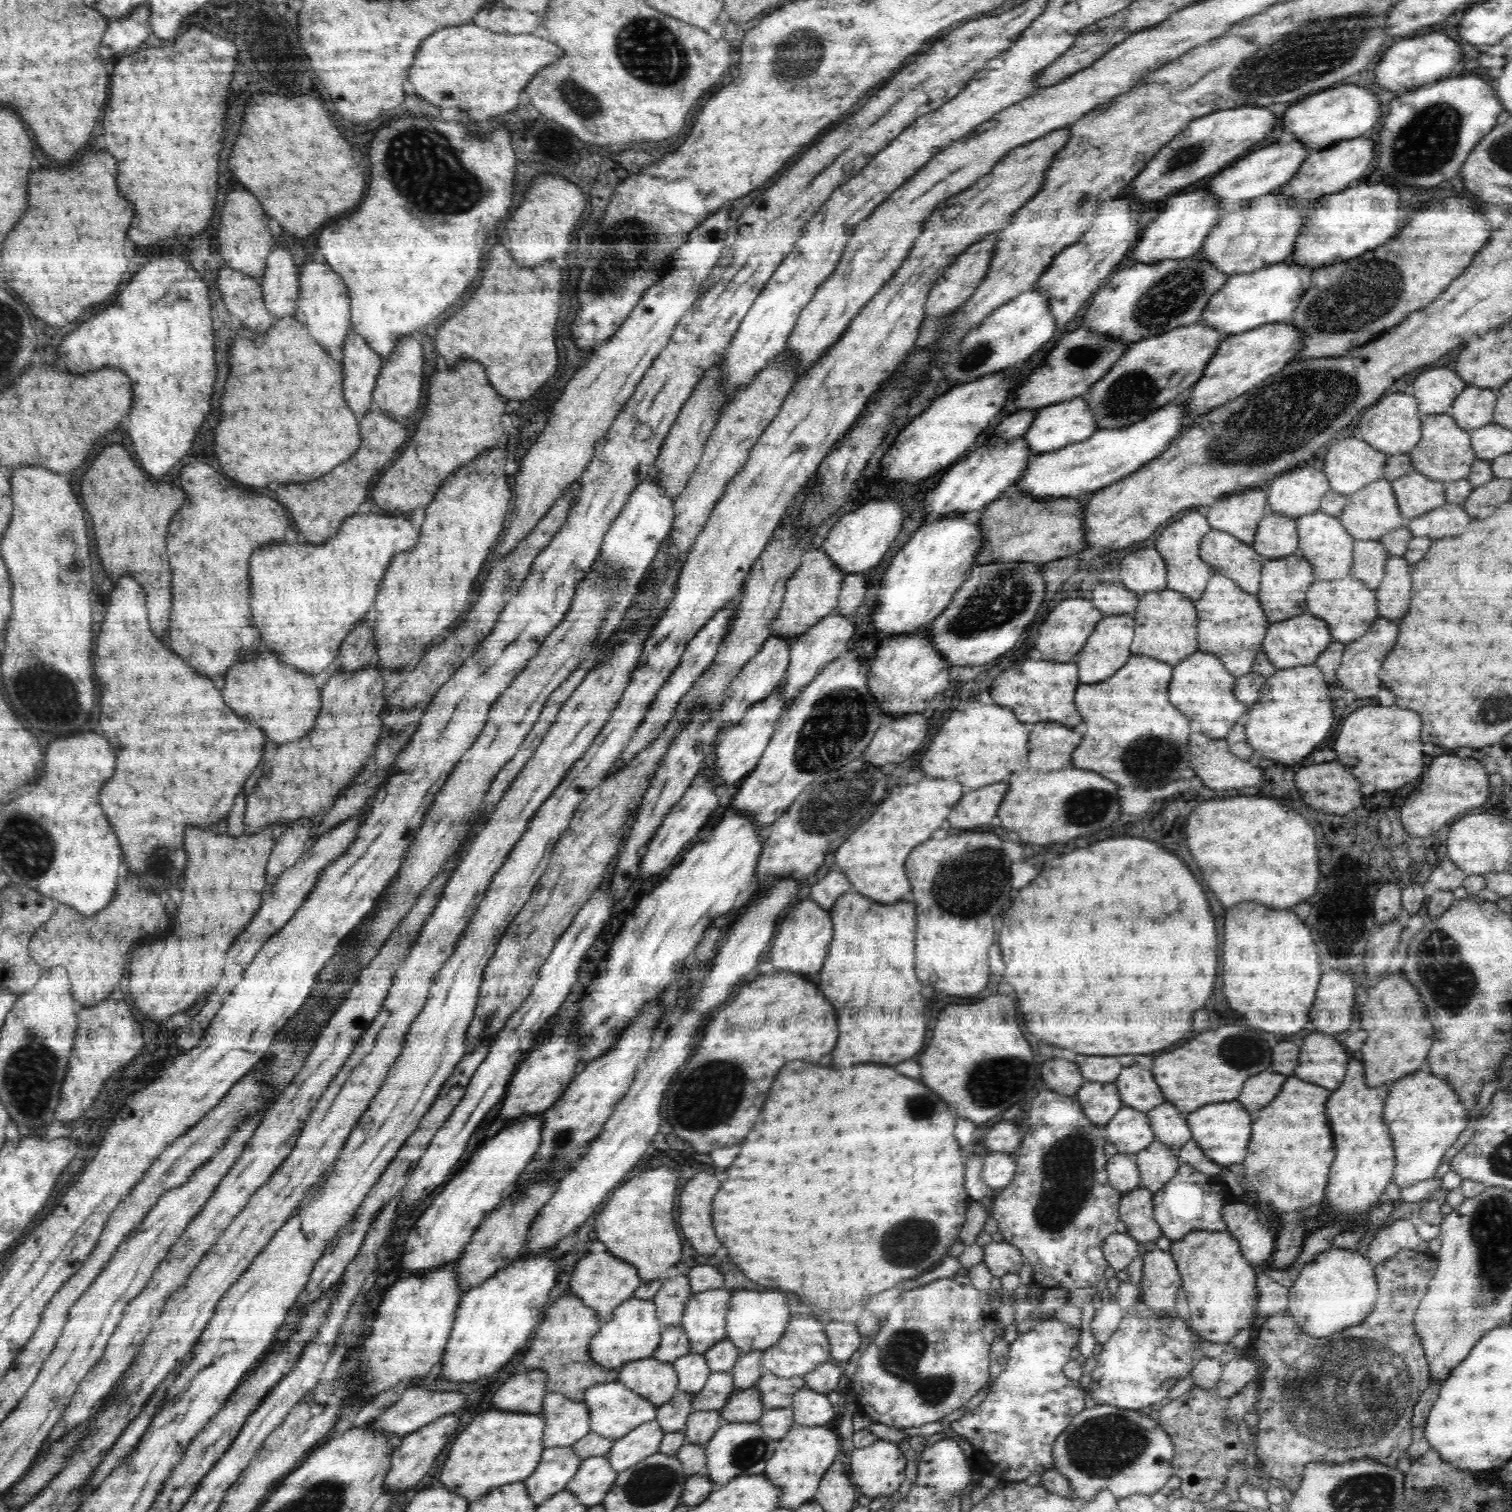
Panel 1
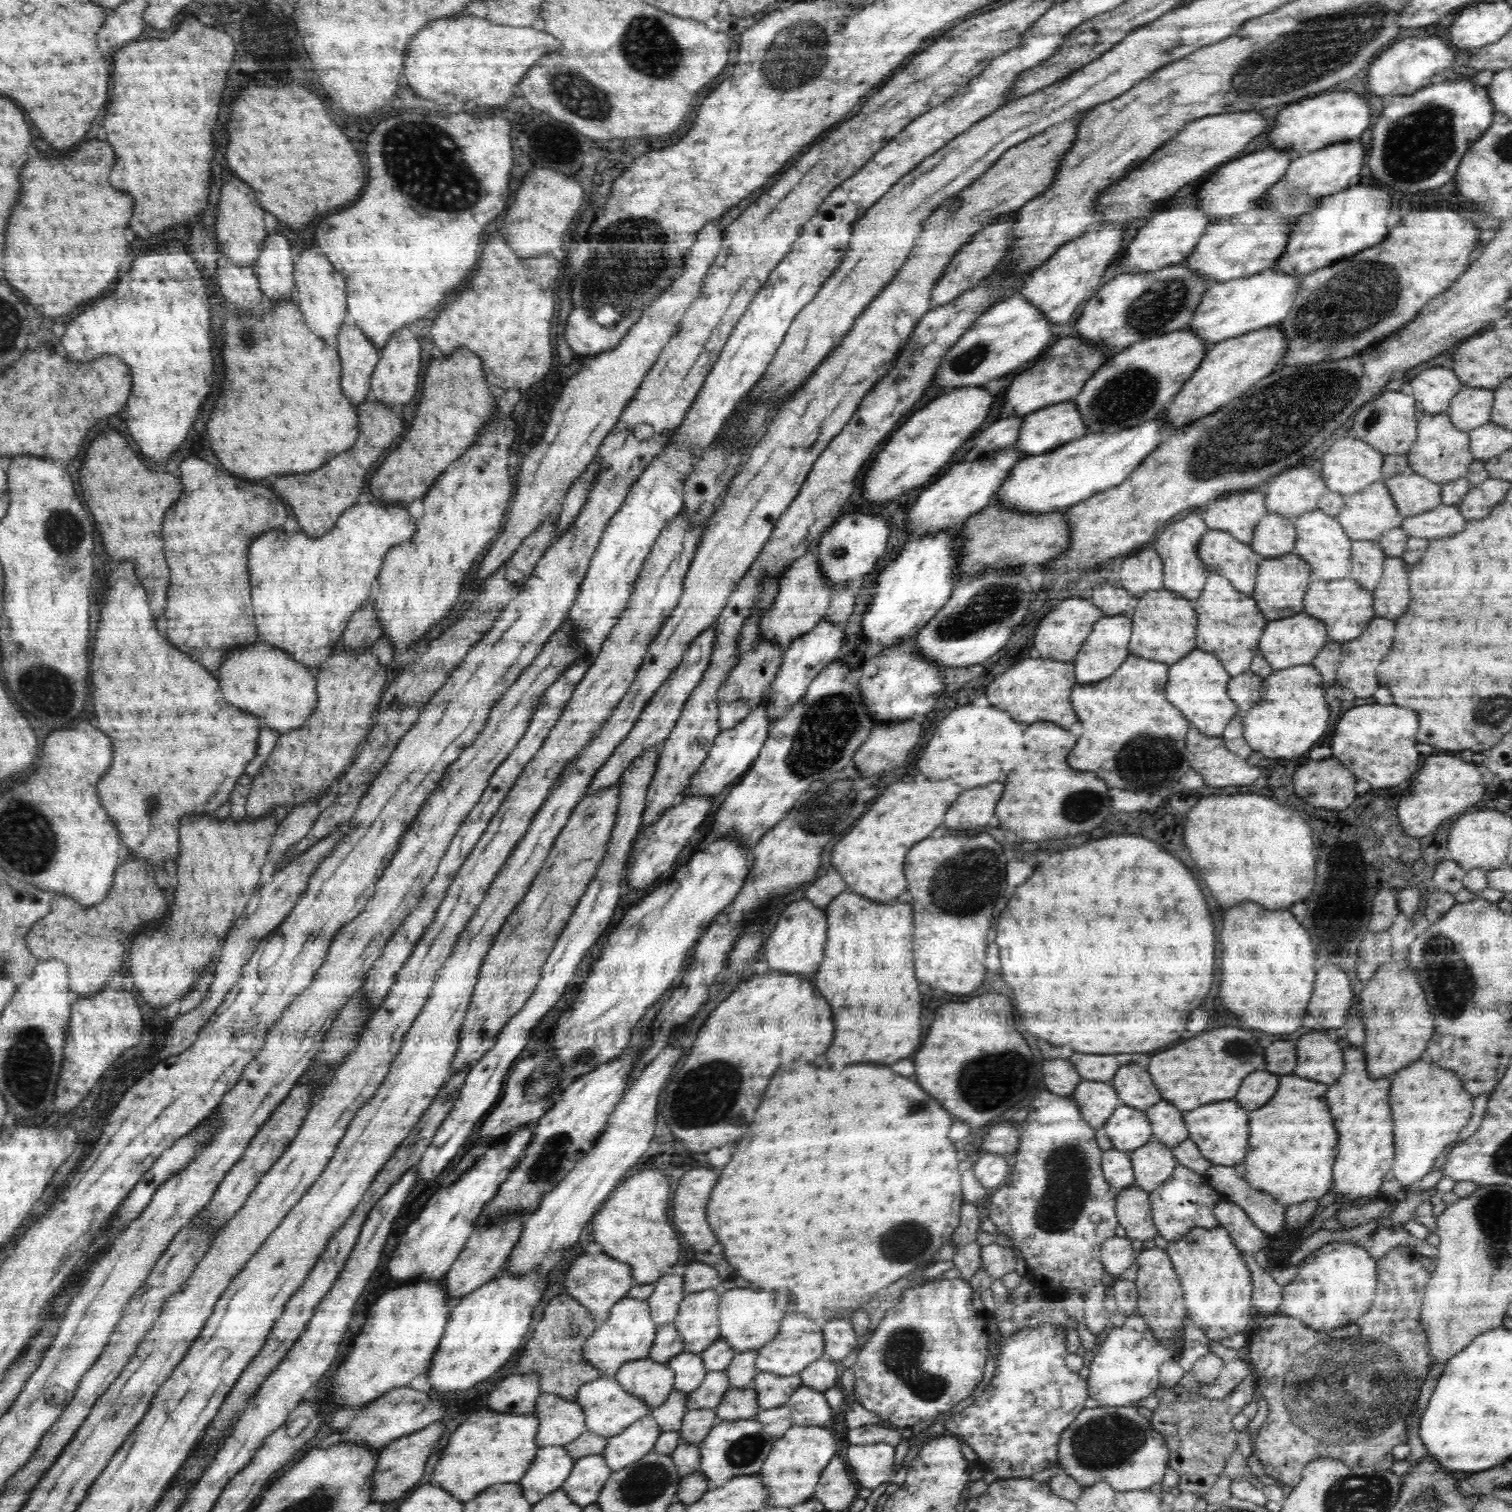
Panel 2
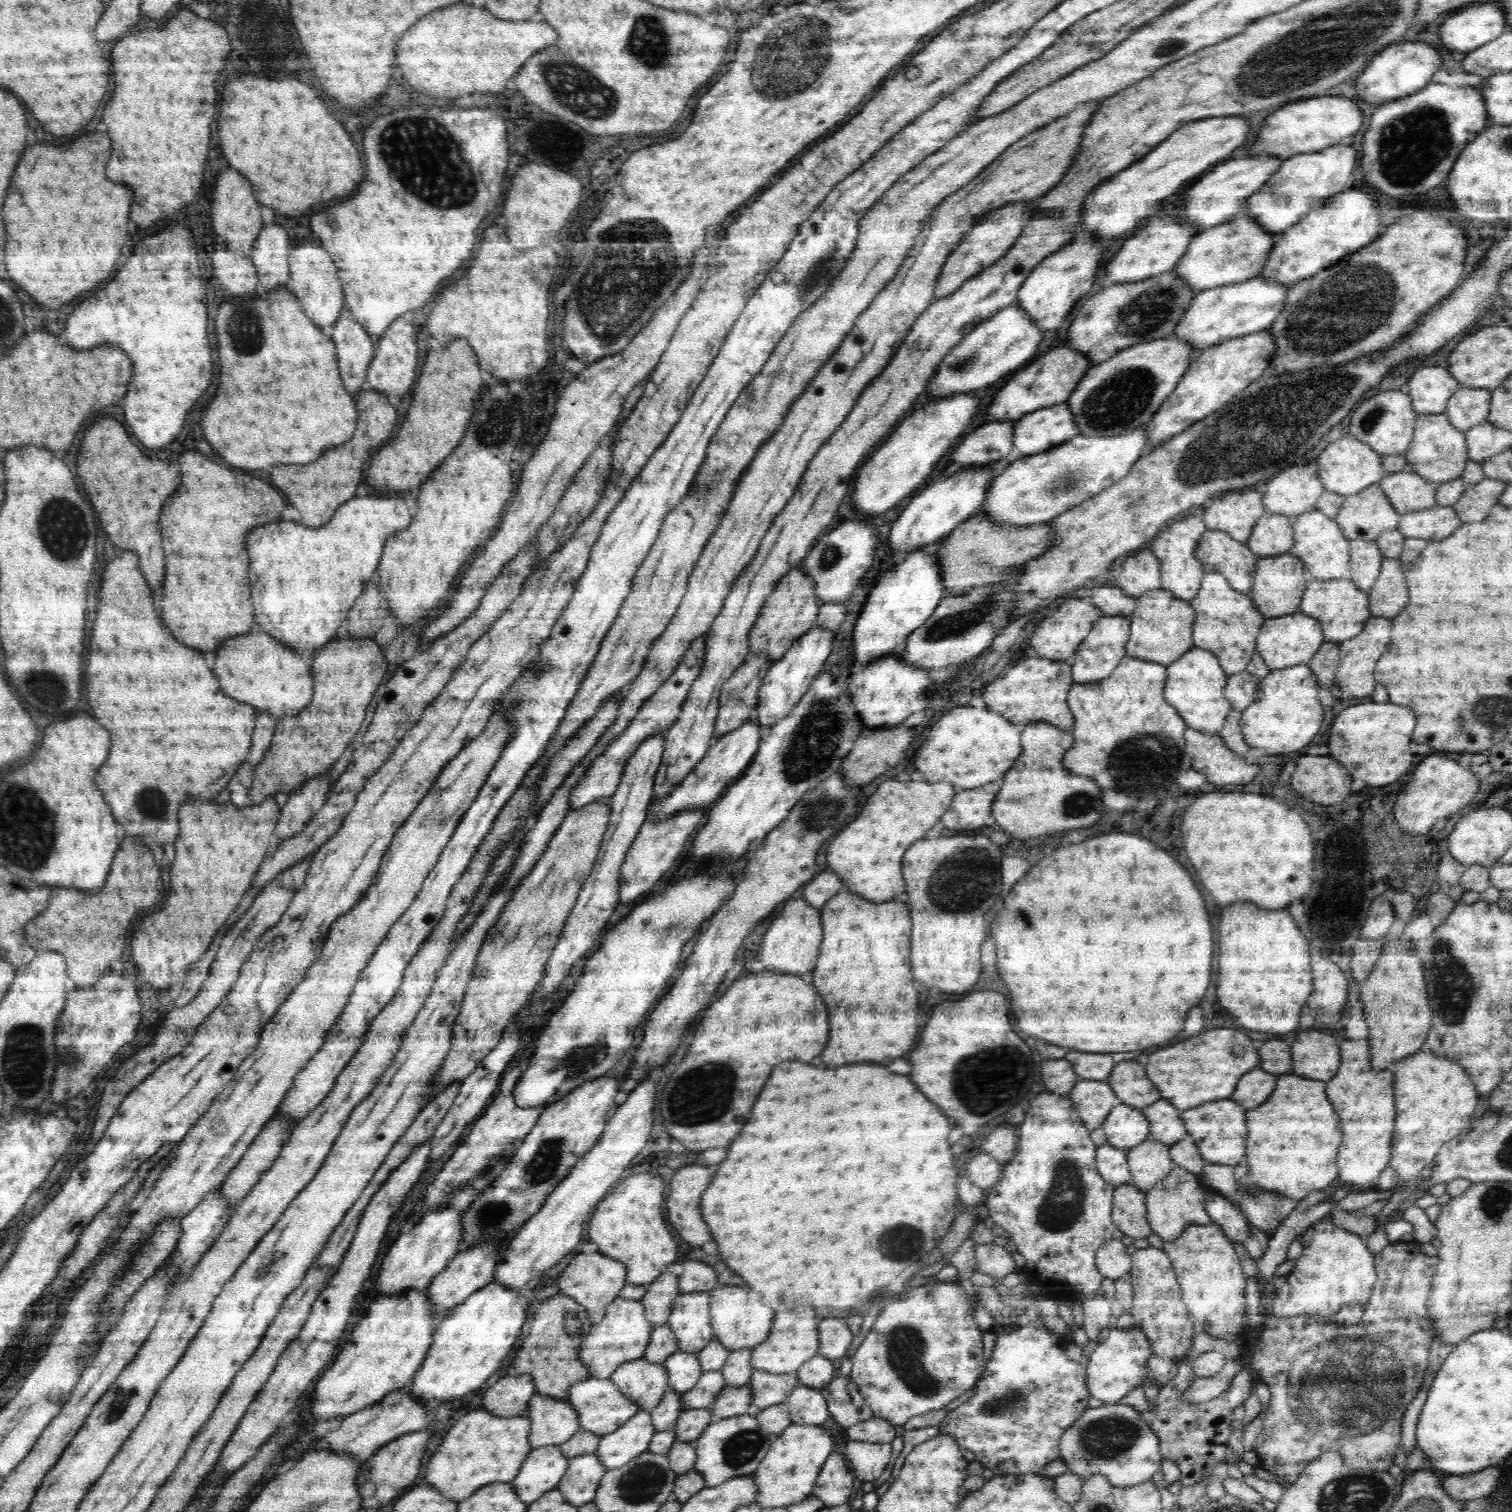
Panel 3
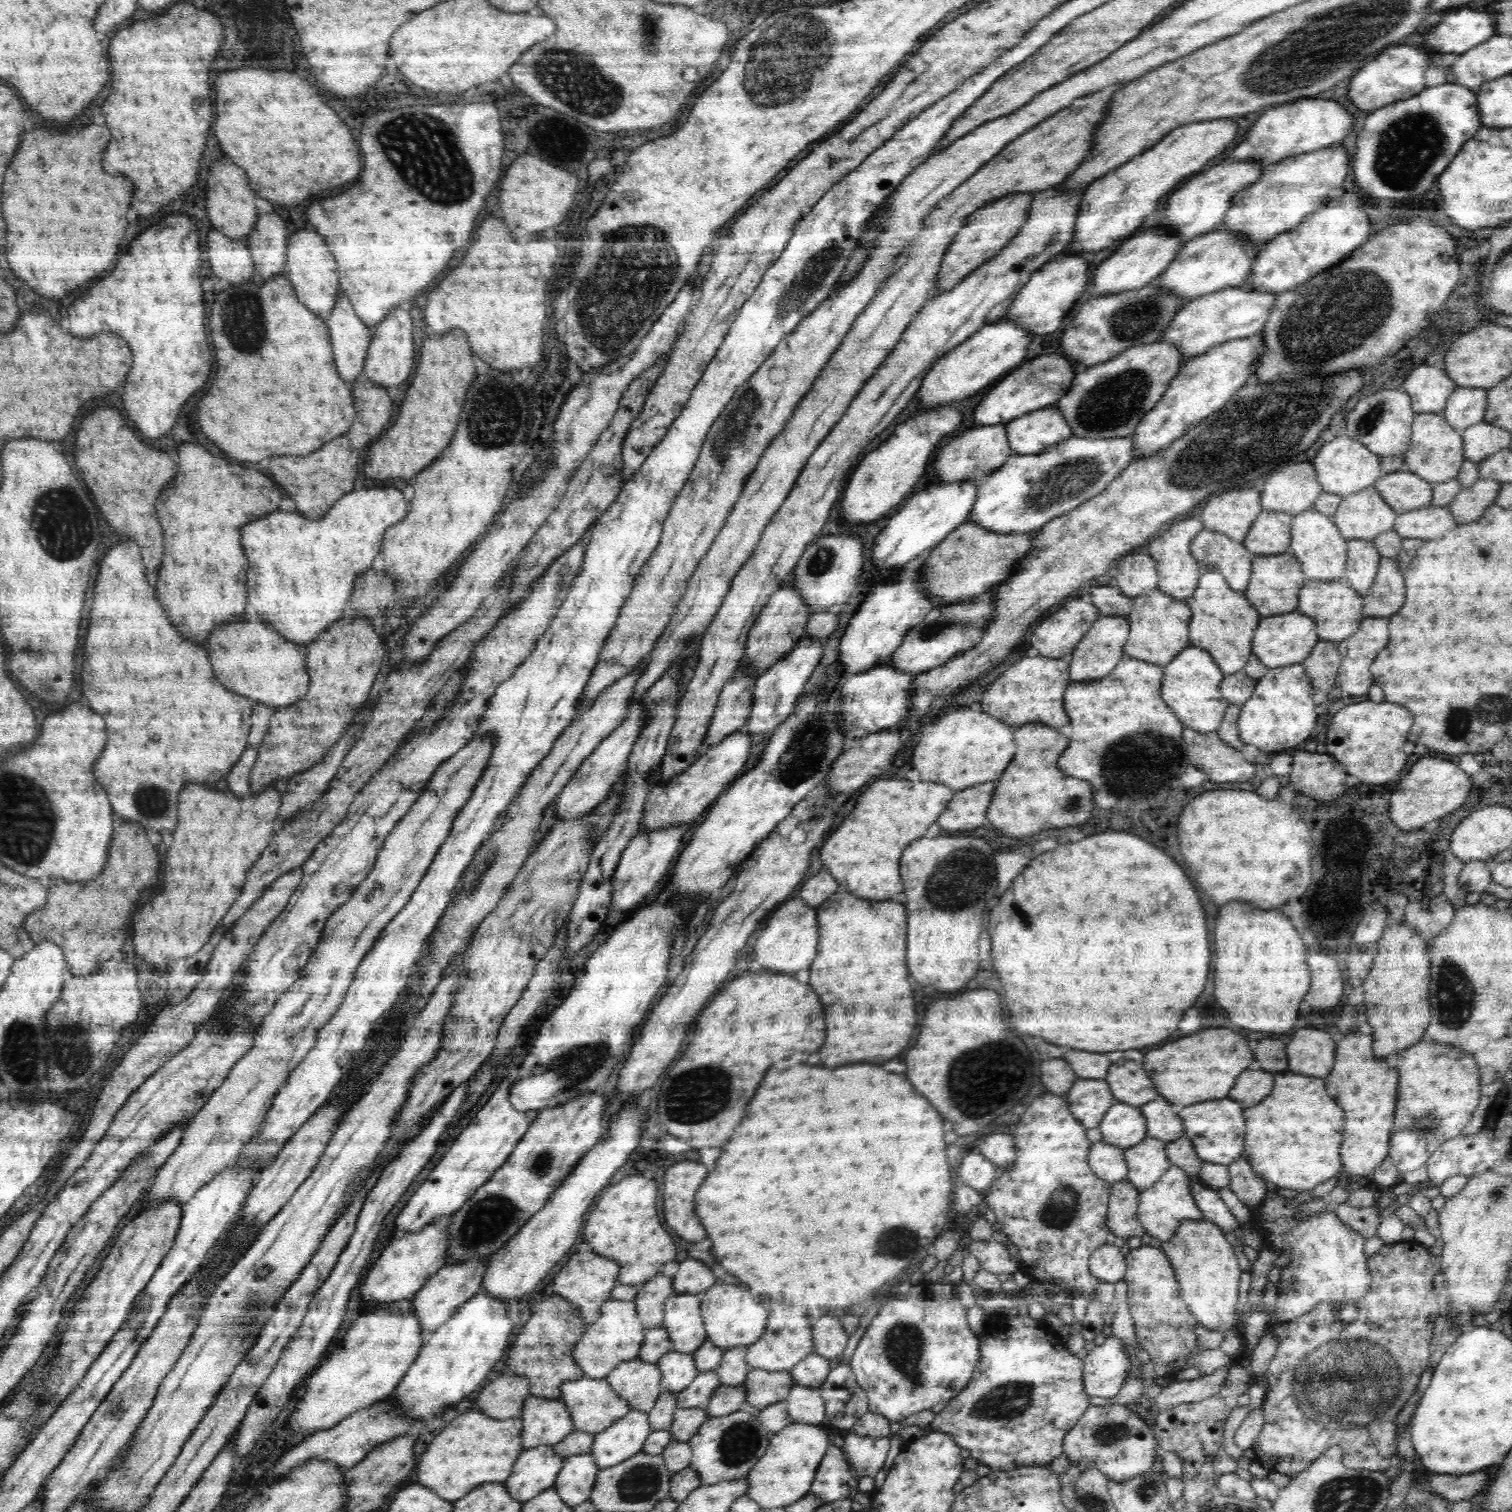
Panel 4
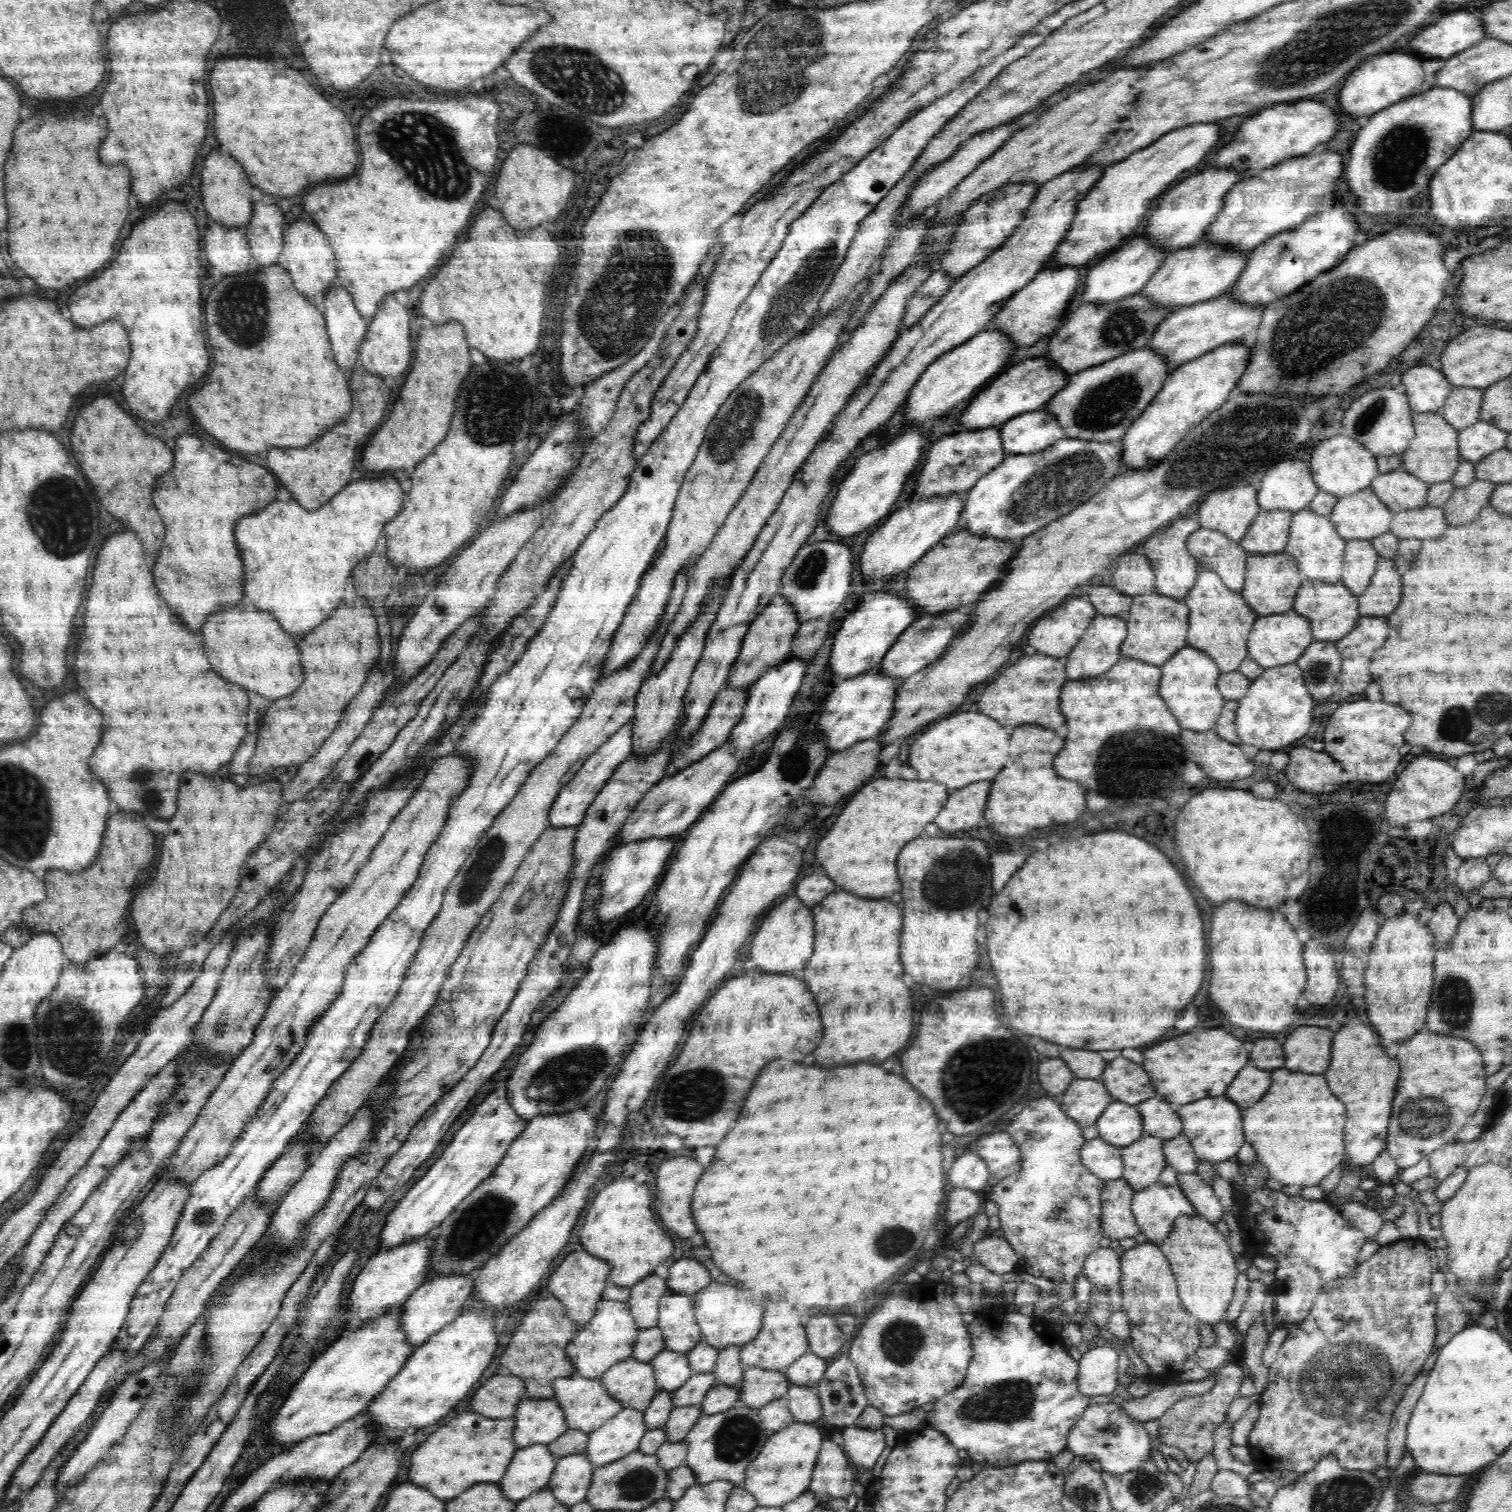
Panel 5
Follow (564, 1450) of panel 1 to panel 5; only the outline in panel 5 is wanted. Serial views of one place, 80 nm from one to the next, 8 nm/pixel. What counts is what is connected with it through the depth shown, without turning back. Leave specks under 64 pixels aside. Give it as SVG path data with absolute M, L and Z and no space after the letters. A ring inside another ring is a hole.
M534 1444L516 1451L500 1488L510 1500L524 1500L548 1487L558 1458L546 1445Z

